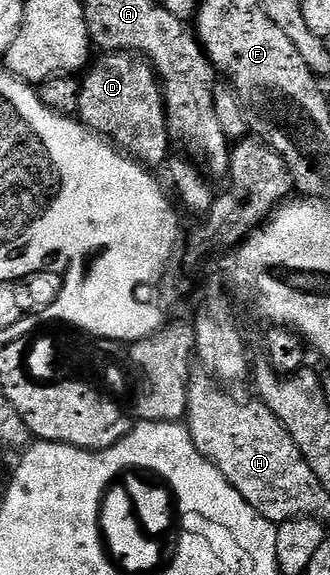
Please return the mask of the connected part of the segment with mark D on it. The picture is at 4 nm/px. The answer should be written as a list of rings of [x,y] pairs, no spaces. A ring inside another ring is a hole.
[[[104,52],[102,56],[99,62],[96,60],[86,70],[82,78],[78,120],[94,133],[106,135],[136,161],[148,167],[162,166],[172,152],[173,138],[167,130],[163,86],[154,65],[137,53]]]

